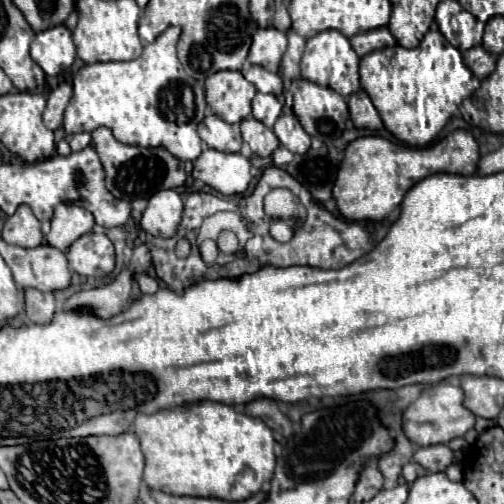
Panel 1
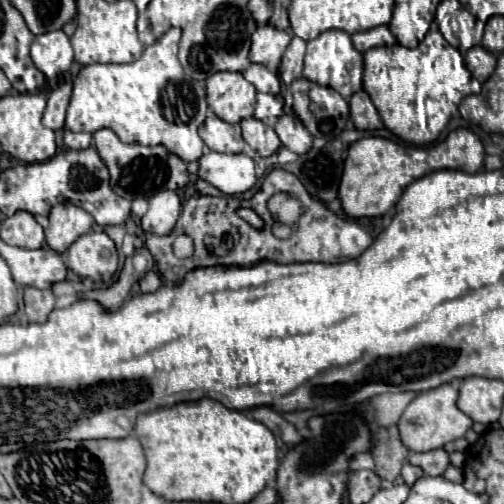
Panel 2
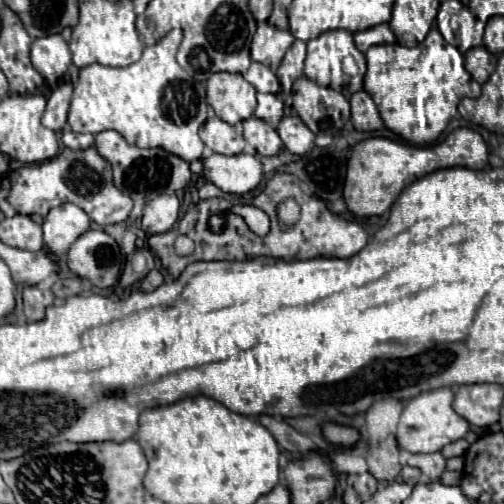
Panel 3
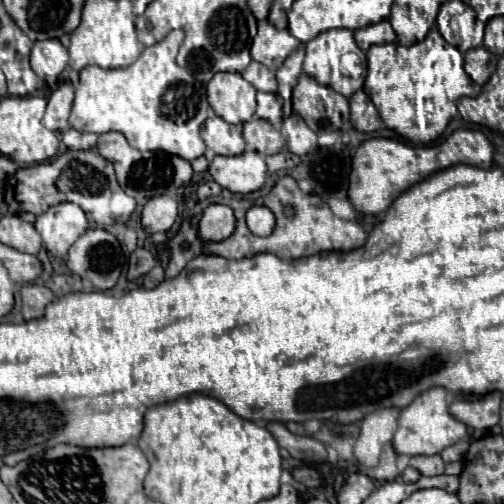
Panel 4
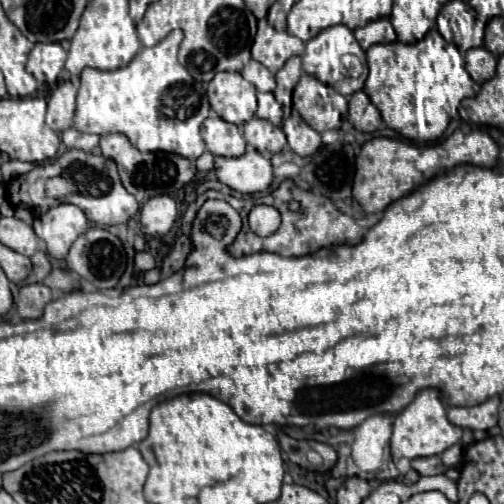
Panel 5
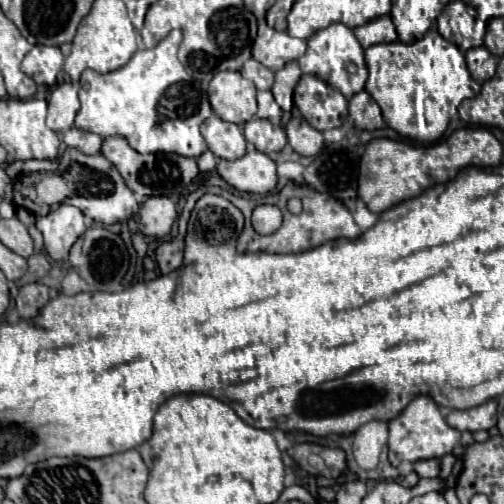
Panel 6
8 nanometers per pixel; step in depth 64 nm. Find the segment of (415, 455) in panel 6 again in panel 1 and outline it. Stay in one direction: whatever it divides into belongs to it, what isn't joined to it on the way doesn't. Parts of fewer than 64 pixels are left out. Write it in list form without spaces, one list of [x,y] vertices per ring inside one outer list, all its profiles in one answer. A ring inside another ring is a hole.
[[[438,382],[424,390],[416,402],[412,402],[404,416],[402,426],[406,436],[418,446],[430,444],[448,444],[452,438],[464,436],[470,428],[474,428],[476,416],[464,406],[464,390],[458,386],[450,386],[446,382]]]

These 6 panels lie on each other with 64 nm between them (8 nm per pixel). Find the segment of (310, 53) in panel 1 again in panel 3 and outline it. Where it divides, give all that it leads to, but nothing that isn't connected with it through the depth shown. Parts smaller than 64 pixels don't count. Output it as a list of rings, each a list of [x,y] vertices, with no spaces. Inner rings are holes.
[[[328,30],[328,32],[322,32],[318,38],[314,38],[314,40],[308,42],[304,76],[308,76],[310,80],[314,80],[318,84],[324,84],[328,88],[334,88],[334,90],[342,92],[346,98],[350,98],[354,92],[362,90],[364,72],[366,72],[366,60],[364,60],[364,54],[354,46],[352,32],[348,32],[348,30]],[[344,56],[354,56],[356,58],[358,68],[360,68],[360,72],[356,76],[346,76],[342,72],[342,58]]]

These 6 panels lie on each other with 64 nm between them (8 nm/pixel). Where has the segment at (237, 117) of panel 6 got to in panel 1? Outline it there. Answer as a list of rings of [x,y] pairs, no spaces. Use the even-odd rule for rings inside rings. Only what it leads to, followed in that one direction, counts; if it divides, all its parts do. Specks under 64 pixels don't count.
[[[222,70],[206,78],[206,102],[210,110],[230,124],[250,116],[254,94],[254,84],[250,84],[242,72]]]

